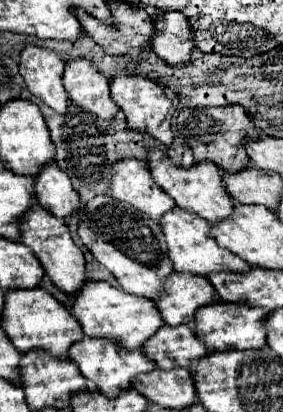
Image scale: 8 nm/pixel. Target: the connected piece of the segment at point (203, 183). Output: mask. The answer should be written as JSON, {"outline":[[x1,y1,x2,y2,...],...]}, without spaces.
{"outline":[[151,149,149,151,149,171,155,179,155,183,175,199,177,207,187,209,197,213,199,217,207,219,209,223,221,223,221,219,229,219,231,211,235,207,233,197,227,193,225,185,223,185,223,171,209,161,203,163,193,163,191,169,183,169,177,167,165,153,161,153,159,149]]}

